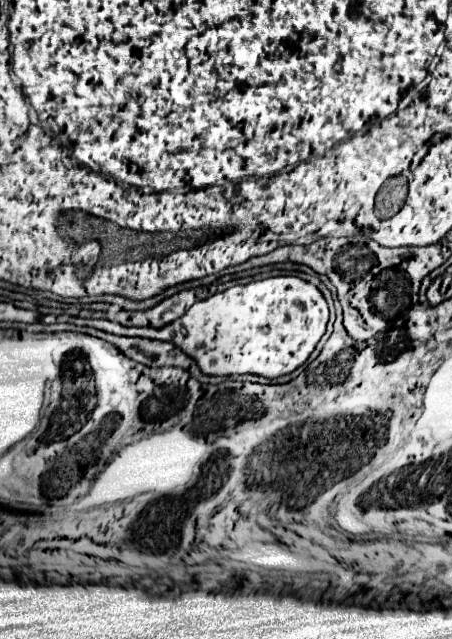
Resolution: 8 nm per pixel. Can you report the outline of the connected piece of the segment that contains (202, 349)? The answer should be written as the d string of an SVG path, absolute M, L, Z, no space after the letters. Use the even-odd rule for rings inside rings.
M275 276L253 280L243 286L233 286L217 292L207 302L215 302L217 310L193 310L193 306L177 320L163 328L129 328L111 320L67 316L71 324L93 326L121 336L143 336L155 340L169 340L189 352L205 374L231 376L231 374L259 374L277 378L299 368L313 352L319 338L325 334L329 320L327 302L317 286L297 276Z

